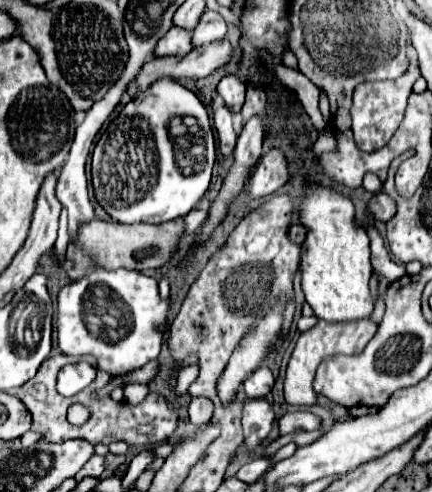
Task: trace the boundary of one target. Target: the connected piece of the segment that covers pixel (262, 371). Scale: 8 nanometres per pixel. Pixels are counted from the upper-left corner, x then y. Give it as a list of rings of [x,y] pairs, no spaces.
[[[261,365],[257,371],[253,371],[245,381],[243,381],[243,391],[247,397],[265,397],[271,389],[273,389],[273,383],[275,383],[275,377],[273,373]]]

